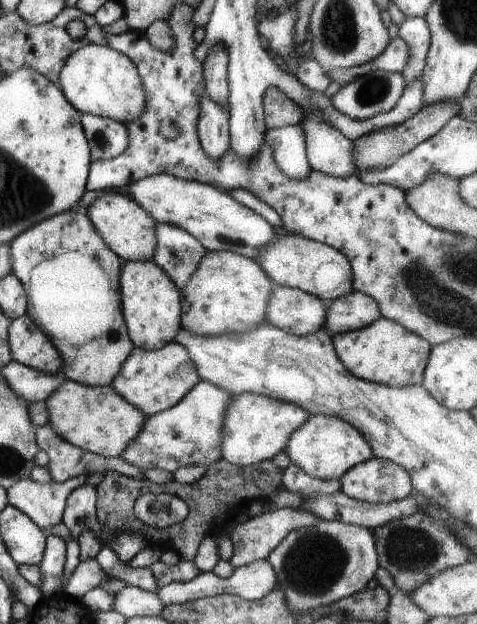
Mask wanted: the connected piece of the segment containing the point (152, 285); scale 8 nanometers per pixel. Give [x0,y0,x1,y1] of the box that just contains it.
[119,259,181,350]

